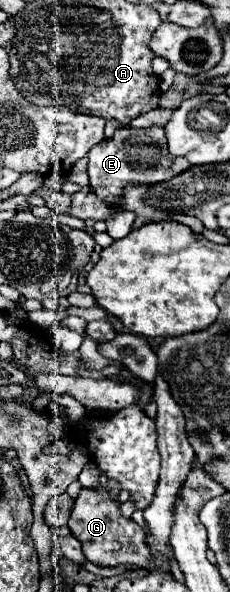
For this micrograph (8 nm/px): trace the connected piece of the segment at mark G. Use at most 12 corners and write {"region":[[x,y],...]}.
{"region":[[105,488],[81,490],[67,526],[99,566],[153,564],[145,530]]}

